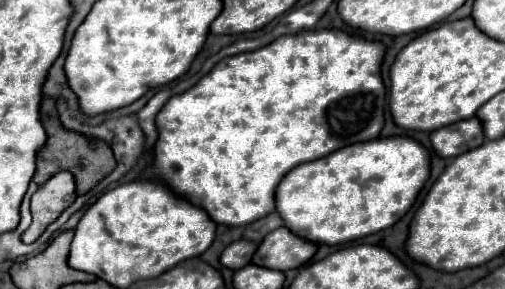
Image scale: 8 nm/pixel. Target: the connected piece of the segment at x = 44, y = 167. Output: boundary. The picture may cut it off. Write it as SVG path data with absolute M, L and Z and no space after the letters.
M47 97L43 99L43 103L41 103L41 121L43 121L43 127L47 131L47 143L37 153L37 171L35 171L35 177L33 177L33 181L37 185L47 183L59 171L69 171L75 177L79 195L85 195L87 191L91 191L101 179L105 179L115 169L117 163L115 163L111 147L107 143L99 141L99 139L87 139L79 133L67 131L59 123L53 99L47 99Z

